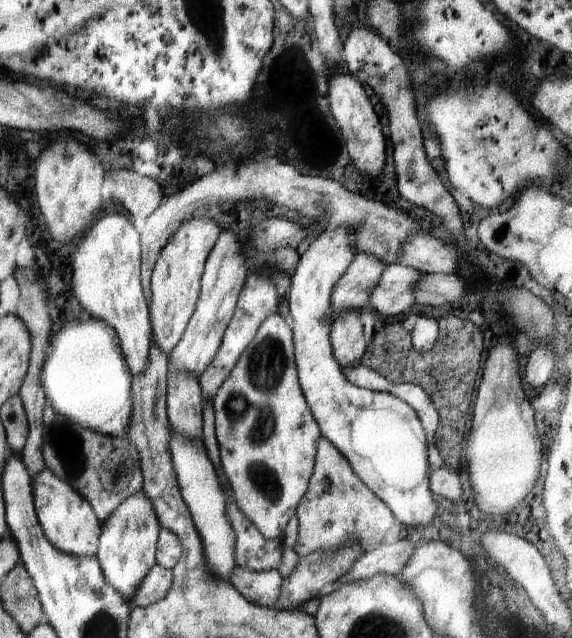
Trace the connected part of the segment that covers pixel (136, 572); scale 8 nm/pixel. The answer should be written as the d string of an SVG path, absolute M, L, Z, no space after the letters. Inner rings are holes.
M145 492L137 494L127 501L118 512L105 522L102 541L97 557L106 571L107 582L123 594L127 604L133 606L133 598L137 598L139 590L143 590L151 570L158 565L159 544L162 536L162 523L158 511Z

